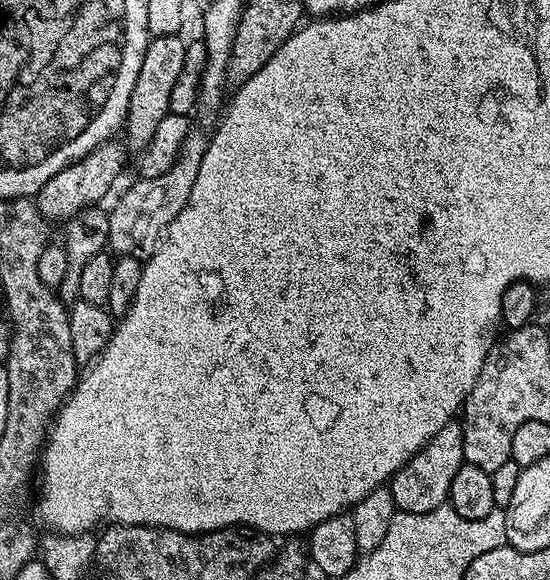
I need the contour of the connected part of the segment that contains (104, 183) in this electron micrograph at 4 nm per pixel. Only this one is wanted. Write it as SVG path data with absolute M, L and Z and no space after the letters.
M119 140L104 141L97 149L90 151L82 159L72 165L62 167L58 175L54 175L34 194L38 211L49 222L67 222L78 211L91 205L100 205L103 197L112 189L112 184L120 177L124 169L124 160L130 157L129 150Z

